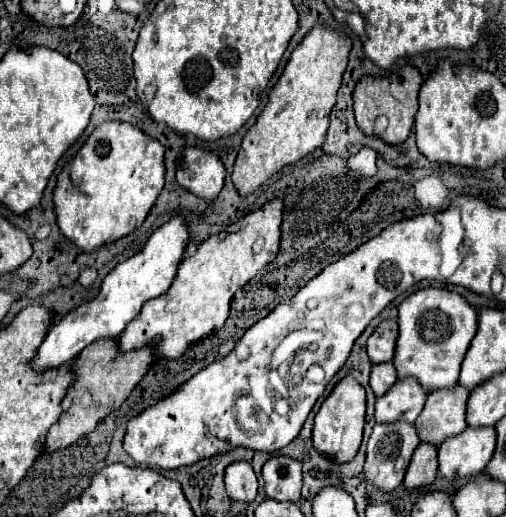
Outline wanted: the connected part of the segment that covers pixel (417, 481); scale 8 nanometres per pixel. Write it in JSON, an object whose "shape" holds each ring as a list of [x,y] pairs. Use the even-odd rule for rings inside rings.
{"shape":[[[418,445],[404,475],[404,489],[416,491],[430,487],[436,479],[436,469],[436,449],[432,449],[432,445]]]}

